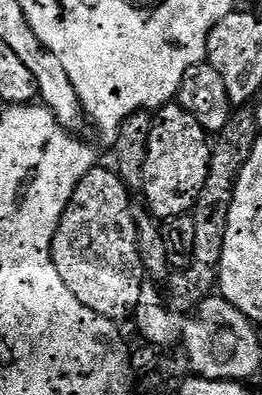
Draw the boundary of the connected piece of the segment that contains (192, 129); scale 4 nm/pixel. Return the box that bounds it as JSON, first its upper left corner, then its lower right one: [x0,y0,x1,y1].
[142,105,212,221]

